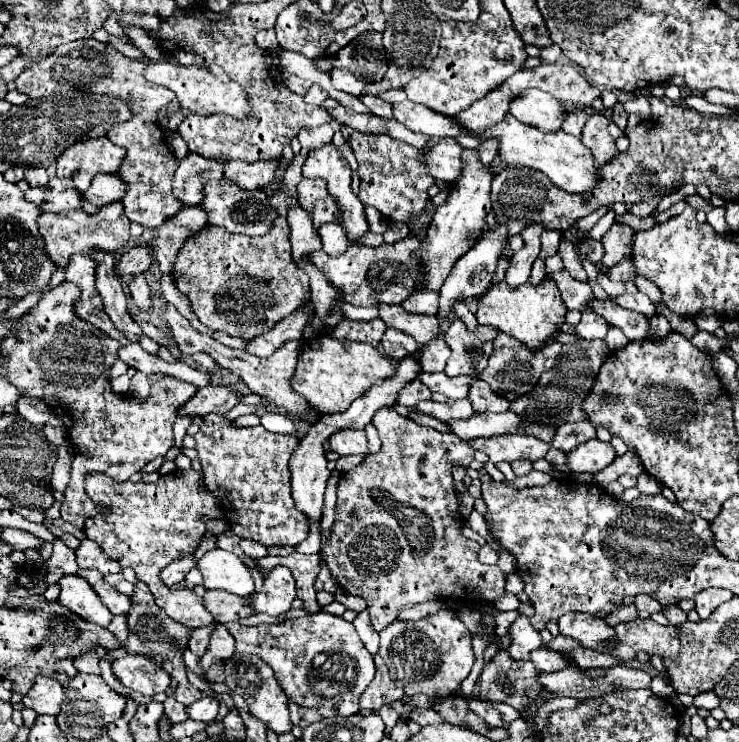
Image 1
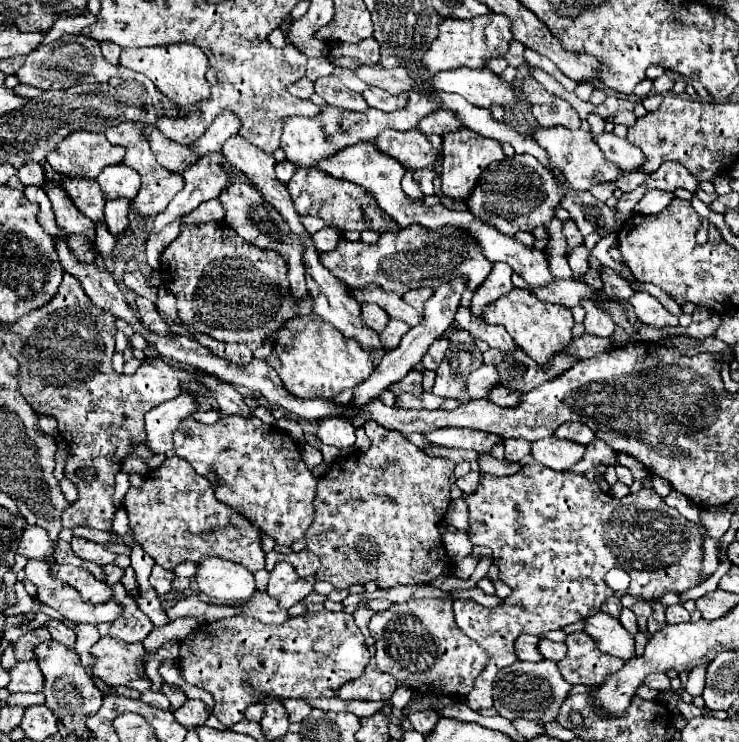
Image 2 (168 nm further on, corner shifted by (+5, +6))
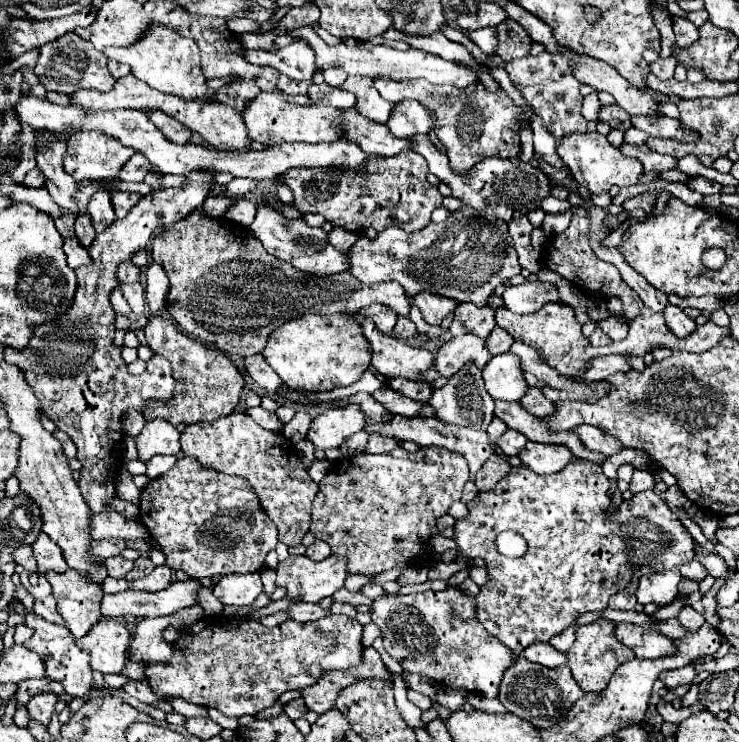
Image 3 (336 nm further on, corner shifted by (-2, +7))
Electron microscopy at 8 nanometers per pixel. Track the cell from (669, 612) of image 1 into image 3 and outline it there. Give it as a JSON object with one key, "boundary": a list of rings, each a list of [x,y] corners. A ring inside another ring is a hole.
{"boundary":[[[683,607],[681,613],[677,615],[677,619],[685,629],[697,629],[705,621],[703,615],[699,611],[695,611],[693,607]]]}

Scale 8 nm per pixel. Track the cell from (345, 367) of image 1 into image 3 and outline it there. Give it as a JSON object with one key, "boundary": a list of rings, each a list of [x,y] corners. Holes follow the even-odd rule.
{"boundary":[[[303,315],[291,319],[269,335],[263,357],[289,389],[303,393],[353,385],[371,365],[369,343],[349,315]]]}

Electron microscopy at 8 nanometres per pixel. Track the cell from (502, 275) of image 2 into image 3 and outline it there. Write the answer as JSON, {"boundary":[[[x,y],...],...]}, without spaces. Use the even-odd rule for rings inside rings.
{"boundary":[[[491,295],[489,303],[485,307],[467,307],[467,303],[459,305],[457,313],[455,313],[455,321],[451,323],[451,335],[457,335],[459,325],[465,327],[465,331],[471,331],[475,335],[479,335],[481,339],[485,339],[491,329],[495,327],[495,309],[503,307],[503,297],[499,295]]]}

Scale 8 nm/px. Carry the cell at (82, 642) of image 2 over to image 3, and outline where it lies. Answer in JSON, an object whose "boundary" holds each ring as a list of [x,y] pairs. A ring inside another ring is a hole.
{"boundary":[[[67,569],[65,573],[49,571],[47,581],[53,587],[53,597],[57,601],[61,617],[67,621],[67,629],[75,635],[75,639],[85,637],[91,627],[101,619],[101,583],[73,569]]]}

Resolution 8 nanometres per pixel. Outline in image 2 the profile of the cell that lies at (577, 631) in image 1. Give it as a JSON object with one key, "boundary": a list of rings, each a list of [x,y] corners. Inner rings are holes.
{"boundary":[[[598,612],[590,618],[586,618],[584,622],[586,622],[584,630],[592,636],[598,650],[612,654],[616,658],[622,658],[622,660],[634,658],[634,654],[636,654],[634,638],[632,638],[632,634],[628,634],[628,630],[620,624],[618,618]]]}

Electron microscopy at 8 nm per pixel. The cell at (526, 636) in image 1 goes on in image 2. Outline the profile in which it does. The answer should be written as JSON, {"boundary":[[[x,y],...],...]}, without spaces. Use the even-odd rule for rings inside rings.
{"boundary":[[[522,634],[518,640],[516,640],[516,654],[520,660],[526,660],[526,662],[538,662],[542,660],[542,654],[538,652],[538,636],[532,636],[532,634]]]}

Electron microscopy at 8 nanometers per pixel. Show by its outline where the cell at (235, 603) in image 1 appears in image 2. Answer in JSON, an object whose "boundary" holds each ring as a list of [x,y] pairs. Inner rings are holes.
{"boundary":[[[254,592],[254,596],[248,598],[240,608],[246,616],[252,616],[264,624],[282,624],[290,618],[288,610],[282,610],[278,606],[278,600],[274,600],[266,592]]]}

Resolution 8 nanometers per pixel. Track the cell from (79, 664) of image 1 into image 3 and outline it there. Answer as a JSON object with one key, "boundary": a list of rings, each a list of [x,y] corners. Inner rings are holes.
{"boundary":[[[51,595],[47,599],[43,599],[43,601],[35,601],[35,613],[41,615],[43,619],[47,619],[47,621],[55,621],[59,625],[65,625],[65,621],[59,619],[57,603],[55,603],[55,599]]]}

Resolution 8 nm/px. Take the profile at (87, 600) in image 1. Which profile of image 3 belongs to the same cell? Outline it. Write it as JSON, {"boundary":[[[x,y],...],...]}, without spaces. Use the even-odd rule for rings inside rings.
{"boundary":[[[197,579],[177,581],[163,591],[123,591],[105,595],[101,601],[101,615],[105,619],[123,619],[125,615],[135,617],[161,617],[171,615],[183,607],[195,603],[195,591],[201,587]]]}

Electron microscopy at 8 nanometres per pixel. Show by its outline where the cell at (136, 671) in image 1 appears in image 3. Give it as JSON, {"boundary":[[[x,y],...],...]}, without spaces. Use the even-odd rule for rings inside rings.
{"boundary":[[[101,619],[89,635],[77,641],[77,645],[91,655],[91,669],[109,675],[121,673],[129,661],[129,645],[133,635],[125,625],[115,619]]]}

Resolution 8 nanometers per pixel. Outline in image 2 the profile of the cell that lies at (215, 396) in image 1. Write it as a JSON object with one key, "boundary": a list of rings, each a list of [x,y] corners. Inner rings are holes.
{"boundary":[[[182,392],[174,400],[150,410],[146,414],[146,446],[154,454],[170,452],[172,434],[178,428],[178,422],[188,418],[192,412],[198,412],[198,406],[188,392]]]}

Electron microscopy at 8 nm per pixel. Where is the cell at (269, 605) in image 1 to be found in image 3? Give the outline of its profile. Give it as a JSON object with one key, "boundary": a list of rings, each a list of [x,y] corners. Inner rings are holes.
{"boundary":[[[291,555],[277,567],[277,585],[287,591],[287,597],[309,603],[331,597],[343,587],[345,577],[345,559],[339,555],[329,555],[319,563],[313,563],[307,555]]]}

